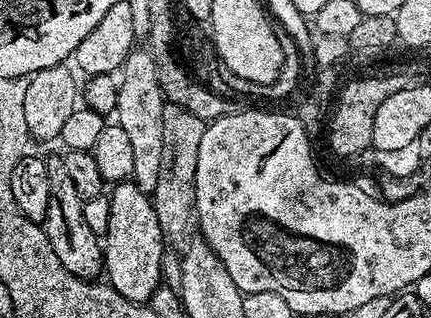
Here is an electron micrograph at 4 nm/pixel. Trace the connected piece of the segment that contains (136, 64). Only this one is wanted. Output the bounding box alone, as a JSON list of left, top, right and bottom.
[116,48,167,195]

